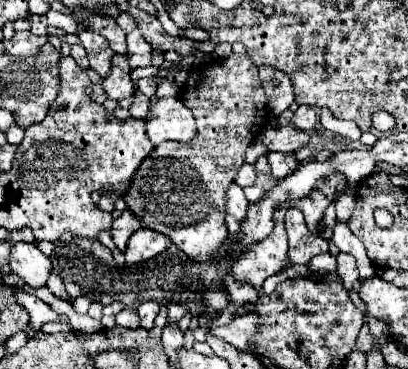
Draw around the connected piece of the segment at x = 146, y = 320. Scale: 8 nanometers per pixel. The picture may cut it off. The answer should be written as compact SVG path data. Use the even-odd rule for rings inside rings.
M155 301L141 303L137 313L139 313L139 319L141 319L141 327L149 329L149 327L153 327L153 321L155 321L155 317L159 313L159 303L155 303Z

